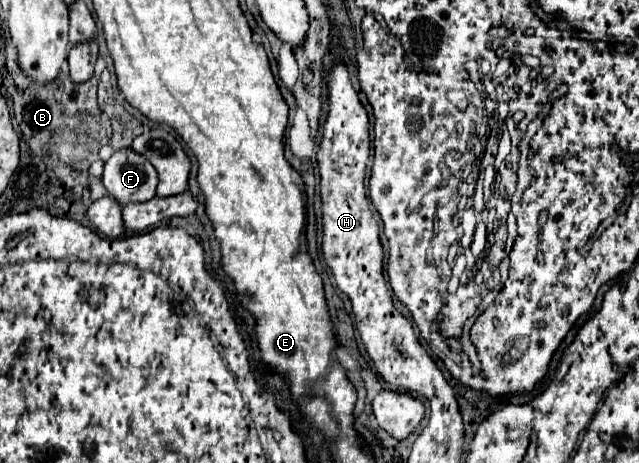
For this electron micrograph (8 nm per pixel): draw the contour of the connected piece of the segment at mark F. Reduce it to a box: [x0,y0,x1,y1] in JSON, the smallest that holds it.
[104,148,158,204]

